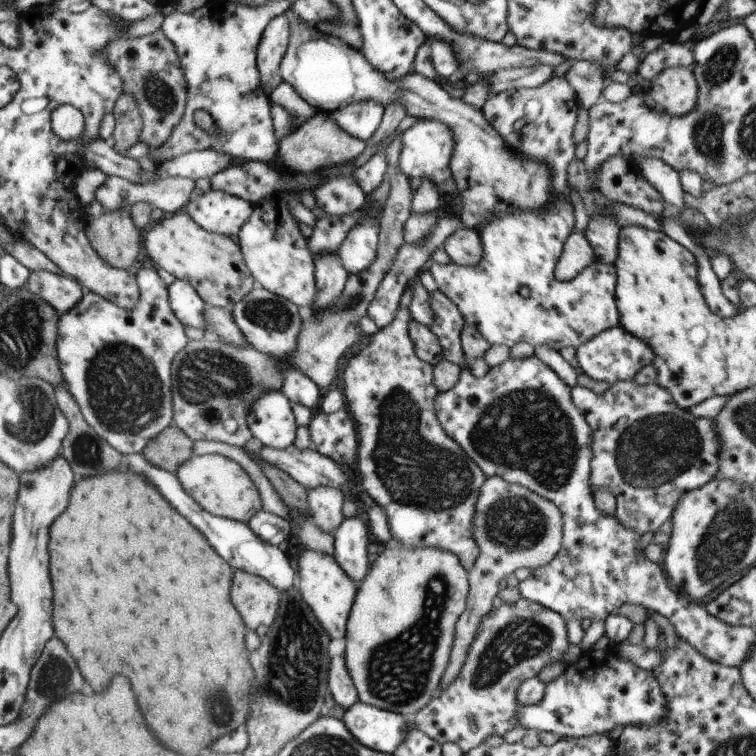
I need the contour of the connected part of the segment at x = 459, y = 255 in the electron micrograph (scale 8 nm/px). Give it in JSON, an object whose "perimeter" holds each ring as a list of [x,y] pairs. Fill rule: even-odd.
{"perimeter":[[[464,226],[444,240],[442,249],[448,254],[451,262],[460,266],[476,266],[484,256],[482,240],[477,231]]]}

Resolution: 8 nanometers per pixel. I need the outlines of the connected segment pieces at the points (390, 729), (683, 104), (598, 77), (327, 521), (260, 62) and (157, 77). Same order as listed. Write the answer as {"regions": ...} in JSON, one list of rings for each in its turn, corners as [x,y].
{"regions":[[[[360,700],[341,712],[340,719],[360,744],[381,753],[394,754],[408,736],[408,721],[402,714]]],[[[690,67],[666,68],[646,84],[657,108],[670,116],[686,116],[698,102],[698,84]]],[[[574,61],[565,77],[586,110],[598,102],[602,90],[609,83],[606,70],[600,68],[600,64],[588,61]]],[[[316,486],[307,492],[307,501],[313,522],[322,530],[333,534],[345,519],[342,516],[344,492],[332,486]]],[[[282,14],[274,17],[264,30],[257,50],[257,67],[260,73],[260,84],[266,96],[270,96],[280,83],[280,61],[284,58],[289,45],[289,22]]],[[[158,28],[156,32],[146,36],[120,36],[107,50],[112,64],[123,78],[123,92],[135,97],[142,110],[143,132],[138,142],[145,142],[148,146],[148,155],[156,158],[156,152],[160,152],[160,148],[179,126],[188,102],[188,88],[178,49],[171,38],[162,32],[162,28]]]]}

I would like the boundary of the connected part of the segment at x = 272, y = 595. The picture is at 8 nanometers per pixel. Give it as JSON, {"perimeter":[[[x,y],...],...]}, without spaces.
{"perimeter":[[[241,570],[234,572],[232,604],[250,630],[258,636],[266,636],[277,616],[282,591],[255,574]]]}

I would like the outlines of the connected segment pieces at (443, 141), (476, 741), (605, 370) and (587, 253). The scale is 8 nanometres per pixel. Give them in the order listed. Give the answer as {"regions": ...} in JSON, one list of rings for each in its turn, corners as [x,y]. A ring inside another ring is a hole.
{"regions":[[[[436,119],[418,120],[412,128],[402,134],[402,152],[398,168],[412,180],[430,180],[436,184],[441,204],[450,216],[460,219],[462,200],[456,188],[456,182],[450,172],[450,158],[454,152],[454,136],[446,124]],[[453,203],[453,204],[450,204]]],[[[522,597],[513,604],[504,603],[500,608],[490,609],[490,612],[480,622],[476,640],[472,642],[472,646],[468,650],[460,676],[448,688],[438,690],[436,696],[432,697],[432,700],[415,714],[414,726],[441,745],[447,742],[458,744],[464,754],[484,743],[489,736],[503,737],[508,729],[517,727],[517,687],[524,680],[537,677],[544,666],[561,661],[569,646],[563,616],[538,602],[532,602],[532,600]]],[[[621,325],[601,332],[575,349],[582,372],[594,380],[608,382],[608,384],[622,382],[622,380],[632,381],[636,372],[640,372],[644,366],[652,364],[652,360],[654,360],[654,352],[646,346],[646,342],[642,342],[636,336],[632,336],[630,332],[626,332]]],[[[573,230],[564,243],[564,248],[556,263],[554,276],[558,282],[576,278],[595,258],[594,248],[588,242],[584,230]]]]}

